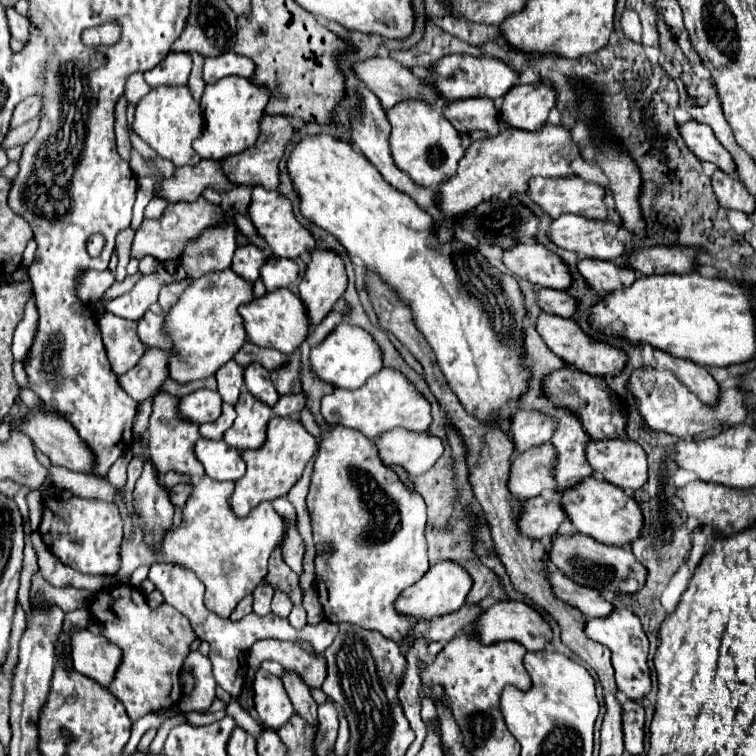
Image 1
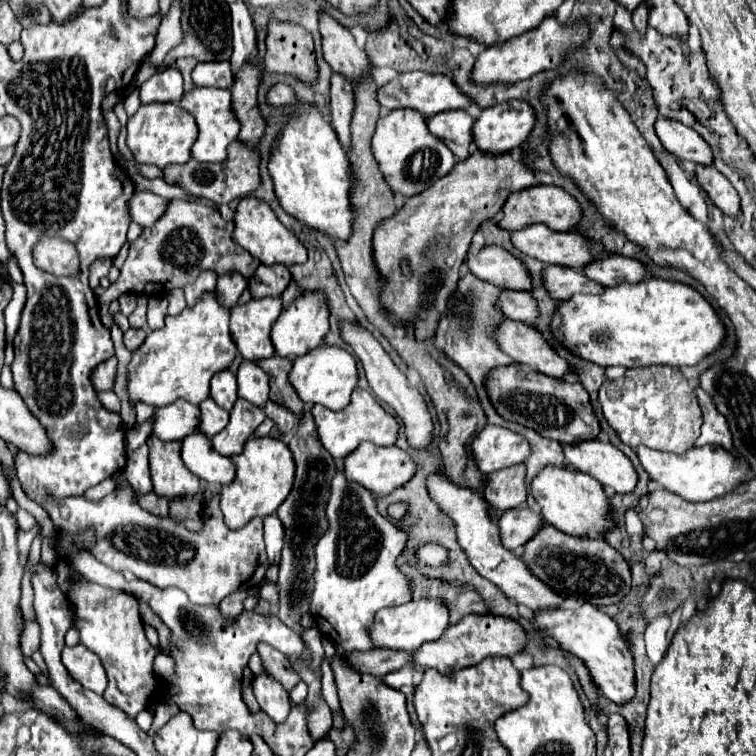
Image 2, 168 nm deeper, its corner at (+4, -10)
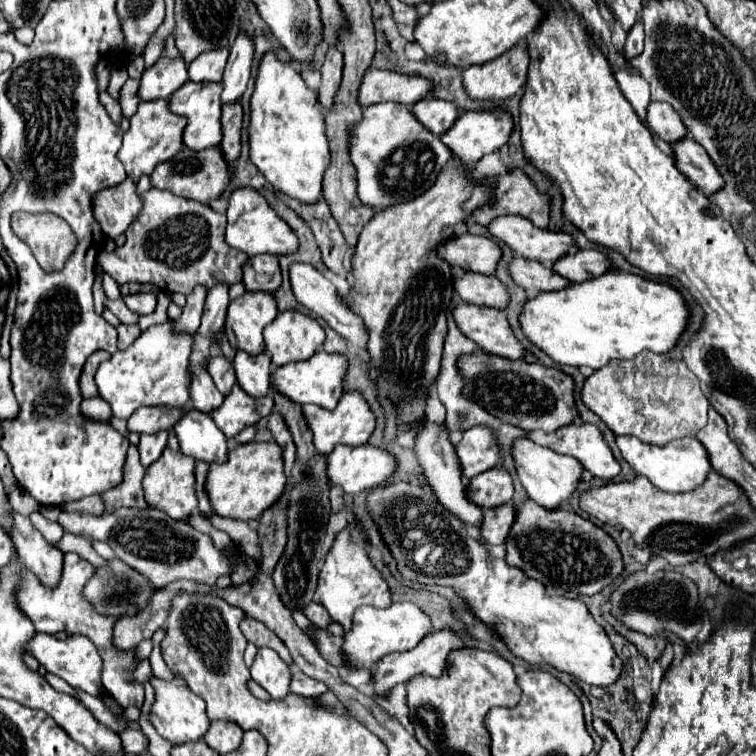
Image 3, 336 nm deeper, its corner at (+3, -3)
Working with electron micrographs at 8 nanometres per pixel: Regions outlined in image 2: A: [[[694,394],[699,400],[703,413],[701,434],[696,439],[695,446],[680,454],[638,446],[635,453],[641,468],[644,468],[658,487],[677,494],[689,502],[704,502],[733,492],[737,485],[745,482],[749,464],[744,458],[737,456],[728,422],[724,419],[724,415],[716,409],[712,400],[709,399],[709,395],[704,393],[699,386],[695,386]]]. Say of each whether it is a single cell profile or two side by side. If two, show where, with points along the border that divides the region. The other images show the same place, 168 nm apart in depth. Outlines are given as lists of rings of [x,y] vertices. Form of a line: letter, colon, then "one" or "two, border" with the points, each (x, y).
A: two, border (695, 446), (714, 444), (721, 446), (736, 456)

